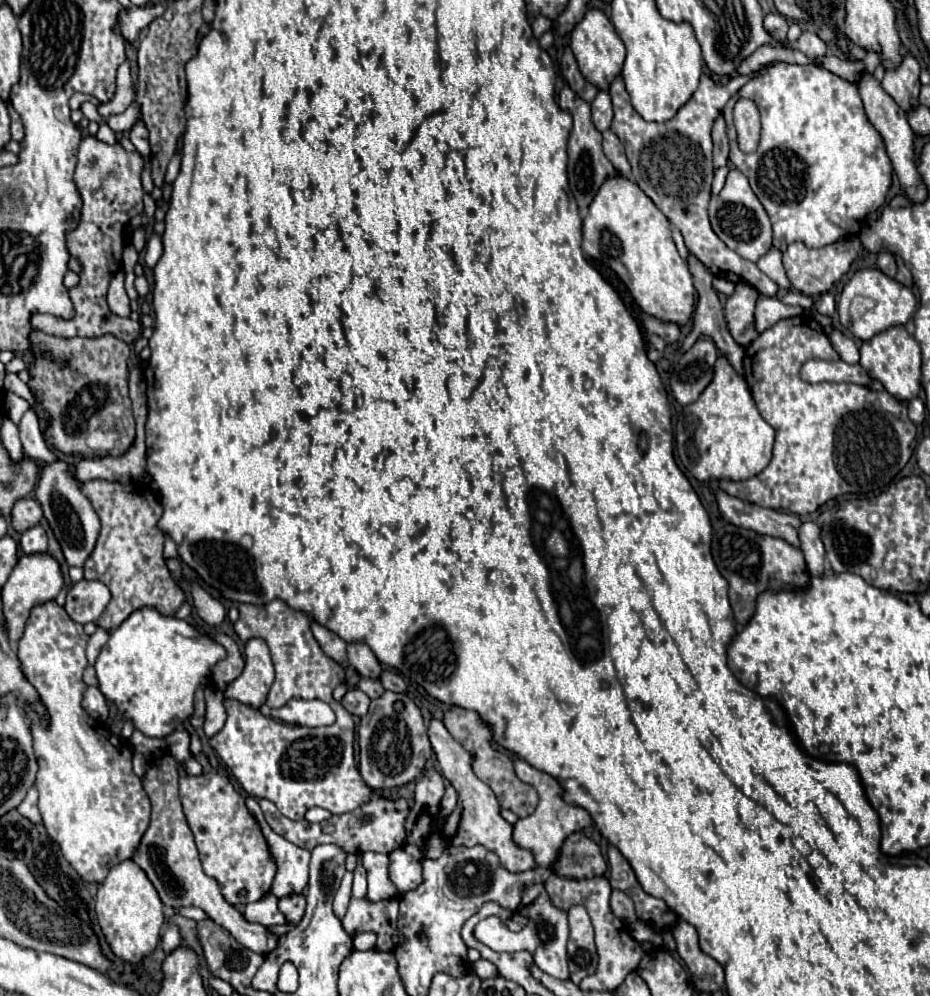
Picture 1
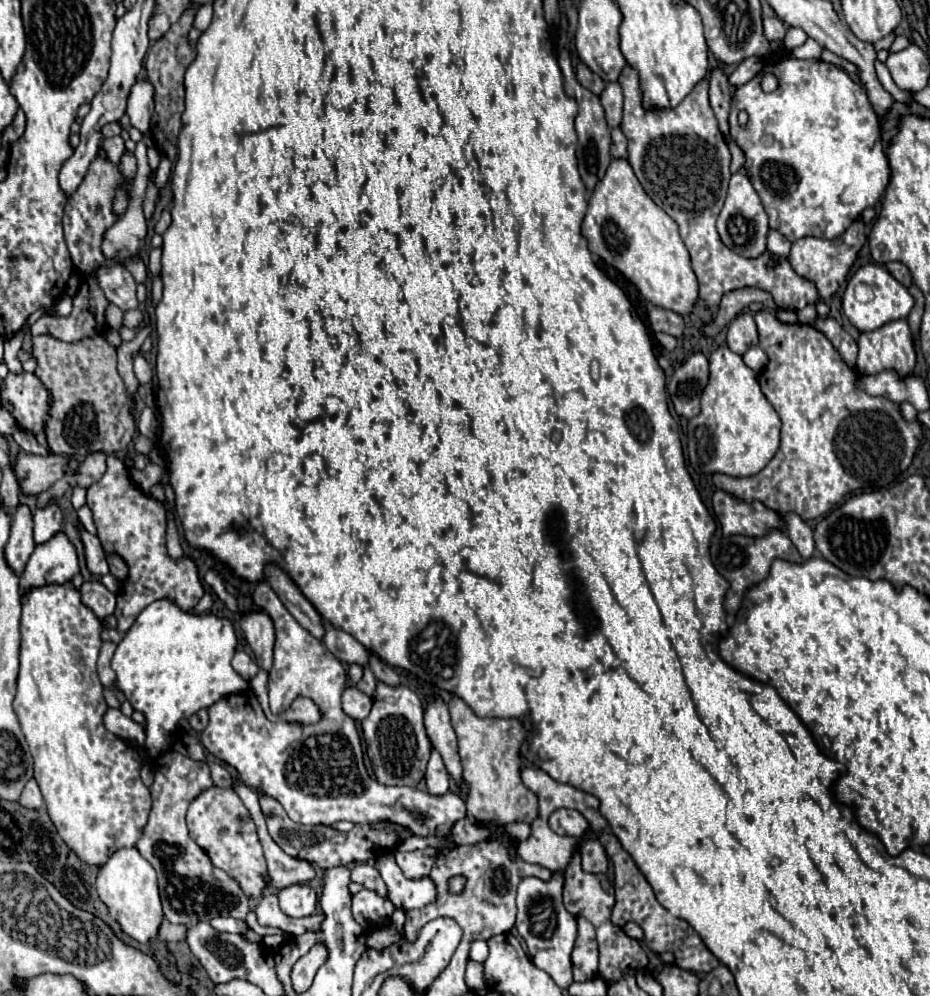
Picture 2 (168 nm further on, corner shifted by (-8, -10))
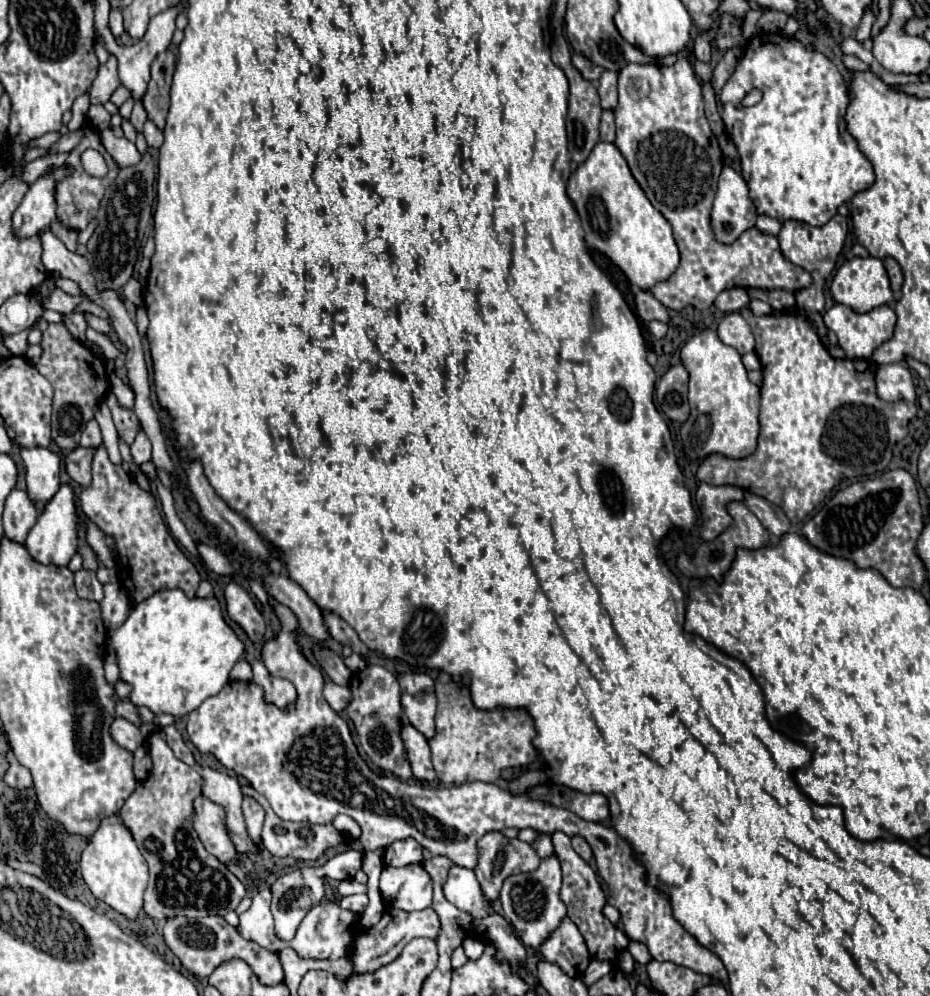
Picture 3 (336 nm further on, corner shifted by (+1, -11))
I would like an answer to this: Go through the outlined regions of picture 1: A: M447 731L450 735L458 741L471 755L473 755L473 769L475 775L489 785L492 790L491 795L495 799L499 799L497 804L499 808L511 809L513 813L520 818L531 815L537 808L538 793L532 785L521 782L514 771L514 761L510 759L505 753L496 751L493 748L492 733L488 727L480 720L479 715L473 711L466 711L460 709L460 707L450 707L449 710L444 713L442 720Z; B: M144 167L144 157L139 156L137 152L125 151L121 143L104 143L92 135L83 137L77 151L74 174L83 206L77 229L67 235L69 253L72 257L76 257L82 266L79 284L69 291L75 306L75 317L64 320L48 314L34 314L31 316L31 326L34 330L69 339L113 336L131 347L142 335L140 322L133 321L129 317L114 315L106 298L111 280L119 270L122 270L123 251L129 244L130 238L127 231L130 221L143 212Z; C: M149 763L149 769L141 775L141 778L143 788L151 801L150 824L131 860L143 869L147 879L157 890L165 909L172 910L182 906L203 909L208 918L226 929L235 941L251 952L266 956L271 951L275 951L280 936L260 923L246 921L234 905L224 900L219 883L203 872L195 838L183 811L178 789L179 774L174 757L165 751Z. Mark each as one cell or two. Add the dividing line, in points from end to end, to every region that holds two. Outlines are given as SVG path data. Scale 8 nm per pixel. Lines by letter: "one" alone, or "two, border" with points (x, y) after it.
A: one
B: one
C: one

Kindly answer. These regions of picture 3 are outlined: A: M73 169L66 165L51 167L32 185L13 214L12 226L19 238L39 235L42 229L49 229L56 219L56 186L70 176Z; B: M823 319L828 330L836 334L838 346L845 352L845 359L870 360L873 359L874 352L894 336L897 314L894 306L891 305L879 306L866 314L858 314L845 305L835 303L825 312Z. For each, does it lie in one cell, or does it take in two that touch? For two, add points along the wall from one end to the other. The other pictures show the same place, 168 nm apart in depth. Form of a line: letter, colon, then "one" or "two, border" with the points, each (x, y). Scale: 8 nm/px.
A: one
B: one

